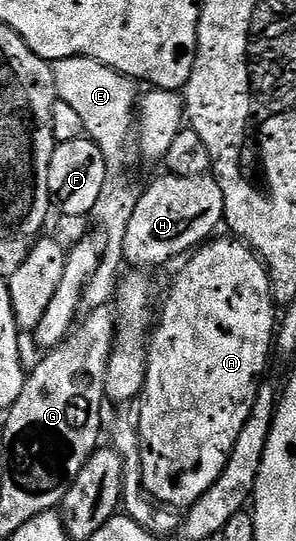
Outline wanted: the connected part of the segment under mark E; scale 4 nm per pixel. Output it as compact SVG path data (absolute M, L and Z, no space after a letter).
M64 58L52 63L52 68L58 99L82 118L87 137L95 143L99 152L103 152L103 160L107 164L107 180L103 184L103 192L99 192L99 200L95 200L91 215L92 221L101 225L103 252L95 276L91 276L91 280L87 280L87 288L83 288L81 310L88 312L114 301L119 285L117 273L125 262L125 233L127 224L131 224L131 212L135 212L135 190L133 194L128 178L129 138L131 142L135 130L134 83L94 58Z

